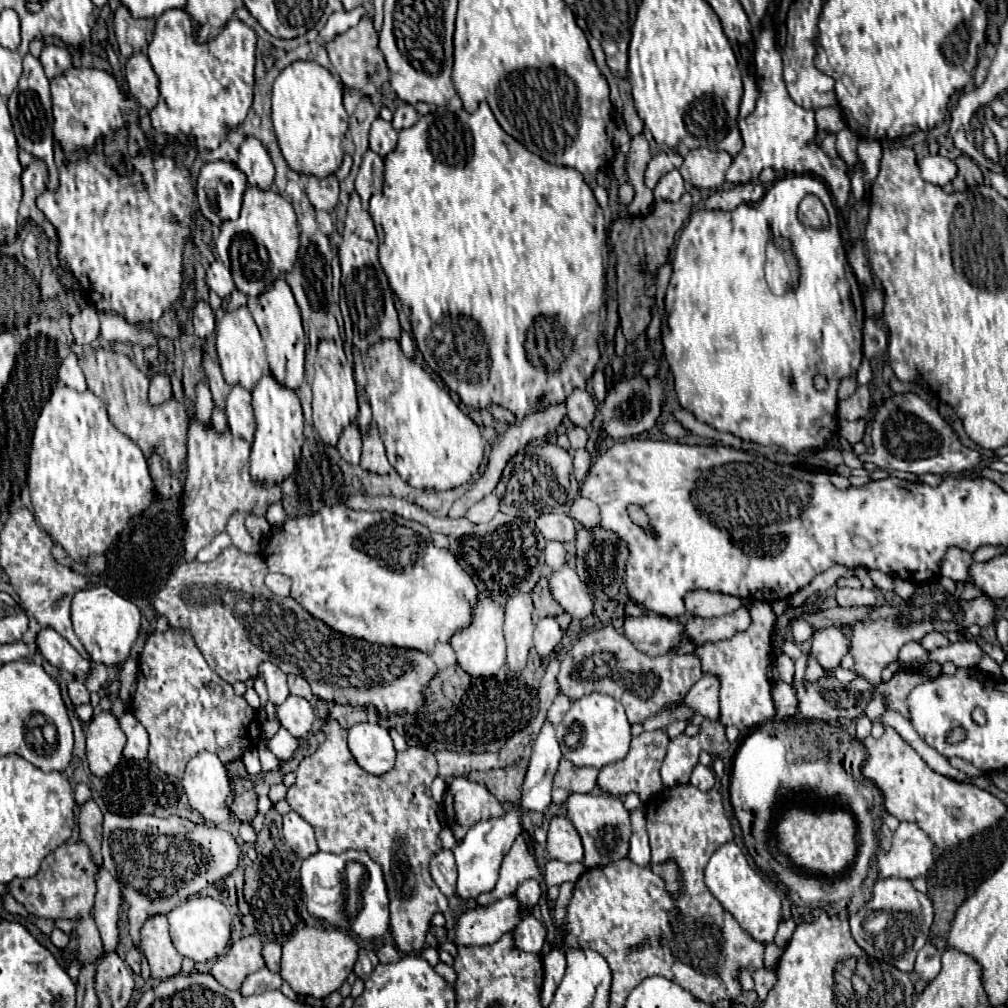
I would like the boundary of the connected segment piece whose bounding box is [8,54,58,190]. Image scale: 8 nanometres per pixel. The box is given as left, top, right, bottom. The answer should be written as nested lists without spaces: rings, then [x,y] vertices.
[[[32,54],[24,56],[24,72],[18,82],[18,90],[8,98],[8,112],[12,118],[14,134],[18,140],[18,146],[24,148],[28,154],[40,158],[50,172],[50,182],[48,188],[56,190],[58,188],[58,168],[54,164],[54,134],[52,134],[52,98],[50,98],[50,82],[42,70],[42,64],[38,58]]]

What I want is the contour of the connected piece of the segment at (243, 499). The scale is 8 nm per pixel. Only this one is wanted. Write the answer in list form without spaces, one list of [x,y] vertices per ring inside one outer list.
[[[196,416],[188,428],[188,470],[182,494],[182,522],[184,522],[184,558],[194,560],[198,550],[208,546],[220,532],[224,532],[228,518],[234,512],[264,516],[268,506],[280,502],[280,486],[256,484],[250,478],[250,444],[234,440],[230,430],[216,432],[214,426],[200,422]]]

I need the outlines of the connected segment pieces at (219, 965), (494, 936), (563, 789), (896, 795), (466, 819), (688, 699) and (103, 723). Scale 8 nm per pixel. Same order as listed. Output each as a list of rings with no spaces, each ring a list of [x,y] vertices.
[[[246,936],[240,938],[230,946],[230,950],[220,956],[212,968],[210,974],[228,990],[238,990],[244,978],[256,970],[264,968],[262,962],[262,942],[258,936]]]
[[[514,894],[490,906],[478,906],[460,918],[454,942],[462,946],[494,944],[506,932],[516,928],[528,914],[530,910],[522,910]]]
[[[560,760],[552,784],[552,802],[556,806],[564,804],[570,794],[590,792],[596,786],[596,768],[578,768],[570,760]]]
[[[886,726],[884,736],[874,740],[868,736],[862,740],[868,752],[868,760],[862,768],[862,774],[870,778],[882,790],[886,802],[884,808],[888,814],[898,820],[916,822],[930,834],[930,840],[940,848],[950,848],[962,840],[986,830],[1006,814],[1006,804],[992,796],[990,792],[972,786],[968,782],[958,782],[934,772],[920,754],[900,736],[894,728]]]
[[[456,778],[444,796],[444,804],[458,842],[462,842],[462,836],[468,832],[468,828],[480,822],[484,816],[490,820],[506,814],[504,806],[484,786],[466,778]]]
[[[706,674],[700,678],[682,698],[680,706],[688,706],[694,712],[714,720],[718,718],[718,678]]]
[[[102,712],[92,718],[86,730],[86,756],[90,772],[98,778],[110,774],[122,758],[126,734],[118,726],[112,712]]]

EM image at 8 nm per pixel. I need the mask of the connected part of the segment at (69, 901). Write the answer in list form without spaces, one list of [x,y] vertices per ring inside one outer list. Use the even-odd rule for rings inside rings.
[[[68,842],[58,846],[42,860],[42,868],[36,876],[20,880],[14,878],[8,884],[8,892],[20,902],[30,914],[40,918],[88,918],[92,916],[96,882],[94,882],[94,860],[84,842]]]

